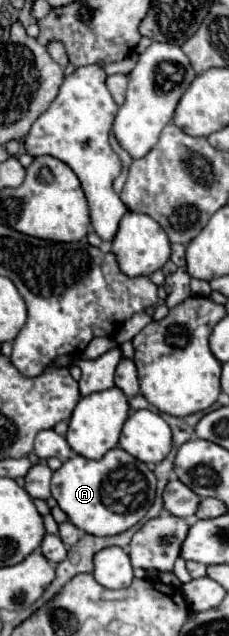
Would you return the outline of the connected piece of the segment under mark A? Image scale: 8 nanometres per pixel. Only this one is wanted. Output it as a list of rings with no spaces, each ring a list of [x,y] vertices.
[[[110,449],[100,461],[90,461],[82,455],[66,461],[54,471],[50,481],[52,497],[68,515],[68,521],[90,535],[118,535],[136,525],[154,501],[156,477],[152,469],[128,455],[124,449]]]

